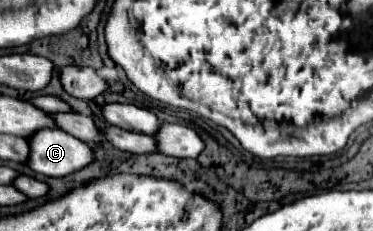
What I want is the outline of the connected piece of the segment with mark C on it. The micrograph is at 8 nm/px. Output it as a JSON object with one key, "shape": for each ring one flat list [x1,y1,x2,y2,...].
{"shape":[[44,129,30,139,28,167,48,177,66,177,94,163,94,151,88,143,64,133,62,129]]}

